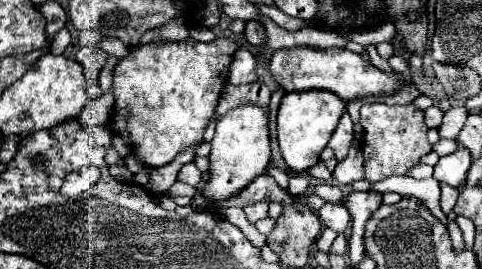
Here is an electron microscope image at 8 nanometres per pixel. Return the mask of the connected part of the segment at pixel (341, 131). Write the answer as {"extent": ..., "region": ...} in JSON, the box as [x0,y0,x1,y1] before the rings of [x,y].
{"extent":[329,113,353,161],"region":[[[345,113],[337,125],[337,129],[333,131],[333,137],[329,141],[329,147],[335,151],[335,159],[343,161],[347,157],[349,145],[353,141],[353,123],[349,119],[349,113]]]}

